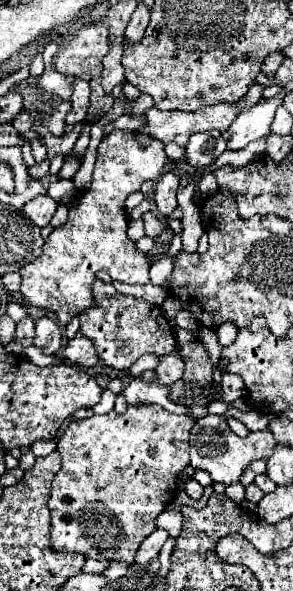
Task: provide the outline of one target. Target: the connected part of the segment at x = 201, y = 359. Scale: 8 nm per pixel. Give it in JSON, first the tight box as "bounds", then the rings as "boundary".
{"bounds":[179,341,213,387],"boundary":[[[193,341],[193,343],[187,343],[187,345],[179,347],[179,355],[185,359],[183,379],[189,385],[203,387],[203,385],[213,381],[211,361],[209,361],[209,355],[207,355],[205,347],[201,345],[201,341]]]}

